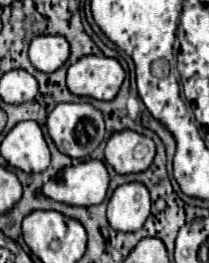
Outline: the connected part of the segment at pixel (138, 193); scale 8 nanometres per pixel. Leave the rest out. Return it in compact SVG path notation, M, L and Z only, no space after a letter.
M132 182L118 186L108 202L108 222L118 232L136 232L150 216L150 194L146 186Z

